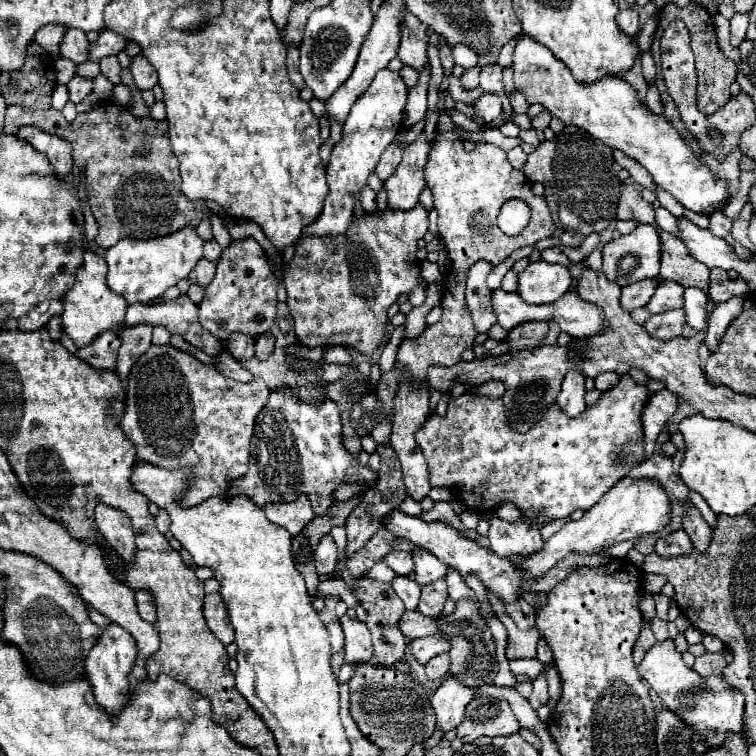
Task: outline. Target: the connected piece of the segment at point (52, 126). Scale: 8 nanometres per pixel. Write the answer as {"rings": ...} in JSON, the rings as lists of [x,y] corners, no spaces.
{"rings":[[[106,103],[106,107],[94,107],[88,113],[78,113],[74,123],[68,123],[62,115],[62,111],[56,109],[46,109],[46,111],[24,111],[18,105],[10,105],[6,109],[6,123],[4,131],[6,133],[18,133],[20,127],[24,125],[34,125],[46,133],[60,135],[60,139],[66,139],[74,147],[74,165],[78,169],[84,169],[84,185],[86,185],[86,203],[90,205],[92,215],[96,217],[100,229],[96,243],[104,249],[116,245],[120,239],[126,237],[136,237],[136,239],[148,239],[148,237],[162,237],[170,235],[178,229],[184,227],[196,227],[202,219],[210,219],[212,225],[212,235],[214,239],[226,247],[232,237],[228,233],[228,227],[224,225],[222,217],[216,217],[204,201],[190,201],[182,189],[180,189],[180,171],[178,171],[178,159],[172,151],[162,151],[158,147],[156,137],[166,137],[168,121],[154,121],[150,117],[134,117],[128,107],[122,107],[118,103]]]}

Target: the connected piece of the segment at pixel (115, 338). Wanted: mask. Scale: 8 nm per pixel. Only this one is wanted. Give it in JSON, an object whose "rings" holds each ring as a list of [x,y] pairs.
{"rings":[[[102,331],[88,345],[76,347],[76,355],[86,363],[92,363],[94,367],[114,369],[118,349],[120,349],[120,335],[114,331]]]}

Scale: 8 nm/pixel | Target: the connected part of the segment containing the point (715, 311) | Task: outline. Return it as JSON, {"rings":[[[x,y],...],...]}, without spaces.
{"rings":[[[732,297],[724,303],[714,303],[714,307],[708,315],[708,329],[706,329],[706,337],[704,337],[704,343],[708,345],[710,351],[714,351],[716,345],[720,343],[724,331],[728,329],[728,323],[732,323],[732,319],[736,319],[736,315],[740,315],[742,301],[744,301],[744,297]]]}

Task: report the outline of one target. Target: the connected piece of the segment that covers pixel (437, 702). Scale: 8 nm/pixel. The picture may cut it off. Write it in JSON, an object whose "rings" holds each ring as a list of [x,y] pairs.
{"rings":[[[448,677],[432,695],[432,709],[436,717],[436,727],[440,727],[444,733],[448,729],[454,729],[464,719],[466,705],[474,699],[474,689],[464,687],[456,679]]]}

